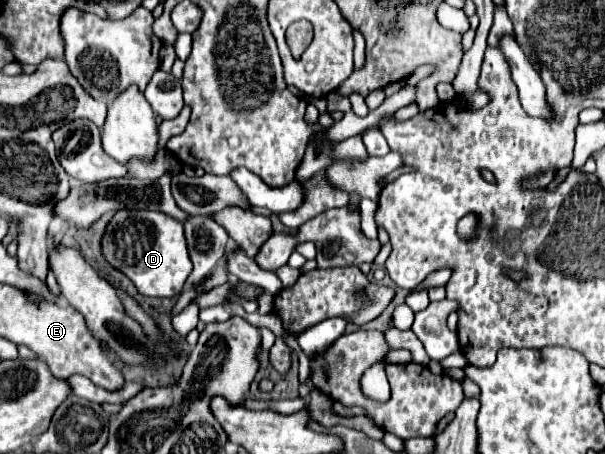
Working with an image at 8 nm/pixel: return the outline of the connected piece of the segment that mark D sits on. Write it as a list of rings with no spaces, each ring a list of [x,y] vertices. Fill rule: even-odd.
[[[115,211],[101,239],[101,253],[111,267],[125,273],[137,291],[147,297],[179,295],[193,269],[183,235],[183,223],[159,211]]]

